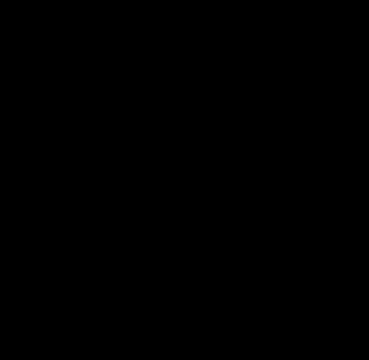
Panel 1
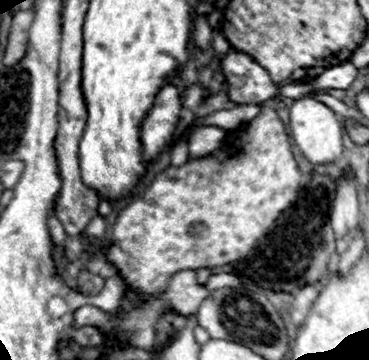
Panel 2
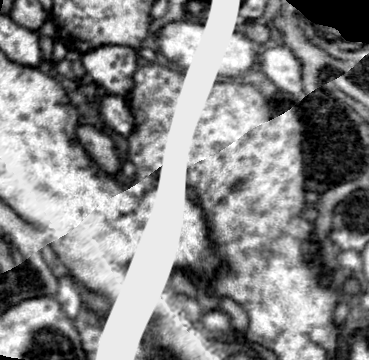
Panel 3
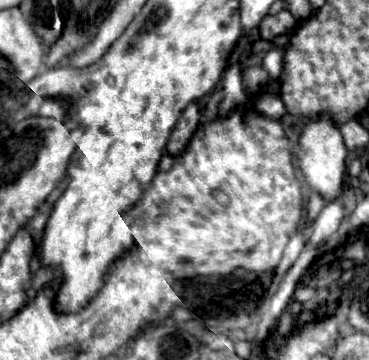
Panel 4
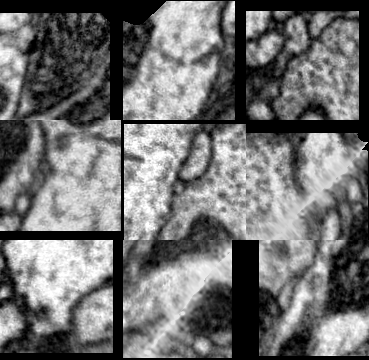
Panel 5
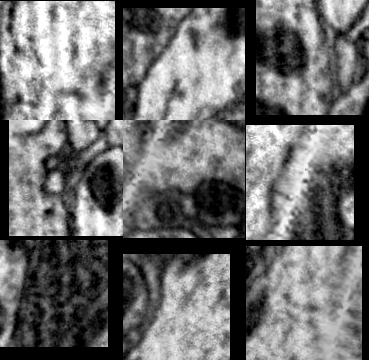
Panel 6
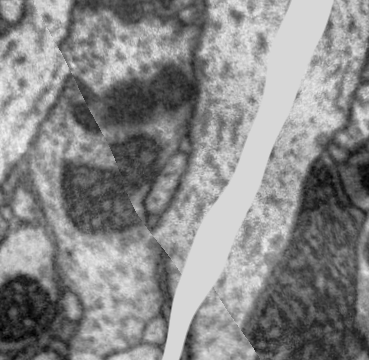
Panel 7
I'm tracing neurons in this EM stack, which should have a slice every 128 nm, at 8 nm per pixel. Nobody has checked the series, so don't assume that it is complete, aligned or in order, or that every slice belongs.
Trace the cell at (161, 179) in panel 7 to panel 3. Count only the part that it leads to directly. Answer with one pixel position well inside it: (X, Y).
(101, 146)

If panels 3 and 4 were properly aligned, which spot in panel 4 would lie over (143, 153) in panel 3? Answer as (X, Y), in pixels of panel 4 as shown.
(191, 159)

